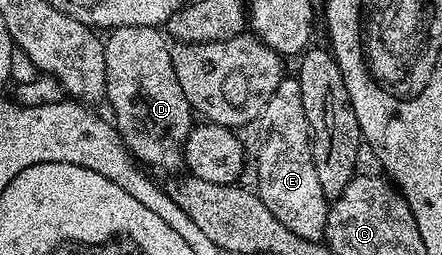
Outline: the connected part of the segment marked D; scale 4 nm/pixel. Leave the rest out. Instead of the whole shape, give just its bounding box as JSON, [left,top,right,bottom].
[104,25,195,174]

